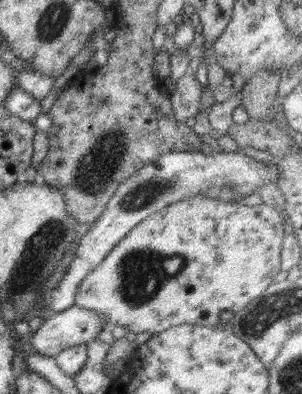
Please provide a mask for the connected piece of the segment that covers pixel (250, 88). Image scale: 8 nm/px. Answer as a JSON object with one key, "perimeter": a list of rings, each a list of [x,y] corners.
{"perimeter":[[[261,71],[246,82],[241,91],[241,104],[252,120],[272,120],[270,106],[278,94],[278,71]]]}

